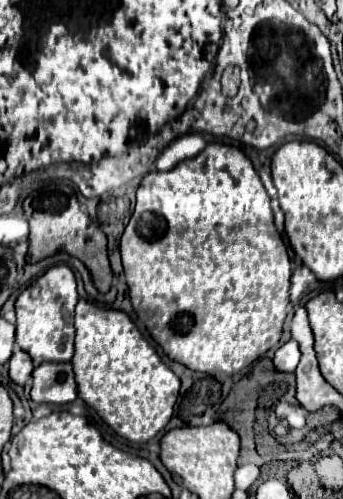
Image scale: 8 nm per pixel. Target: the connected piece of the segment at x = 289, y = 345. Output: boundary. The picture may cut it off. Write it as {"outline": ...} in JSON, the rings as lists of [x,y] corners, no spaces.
{"outline":[[[288,340],[286,344],[282,344],[276,354],[274,354],[274,366],[276,370],[280,372],[294,372],[296,366],[298,366],[298,360],[300,360],[300,350],[298,350],[298,344],[294,340]]]}

